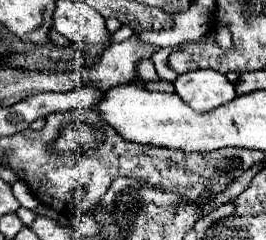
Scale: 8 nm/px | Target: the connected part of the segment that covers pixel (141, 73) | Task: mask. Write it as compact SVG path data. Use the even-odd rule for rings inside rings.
M141 60L141 62L137 64L135 84L145 86L147 82L157 82L157 80L159 80L159 74L157 74L157 70L155 70L153 62L151 62L151 60Z

